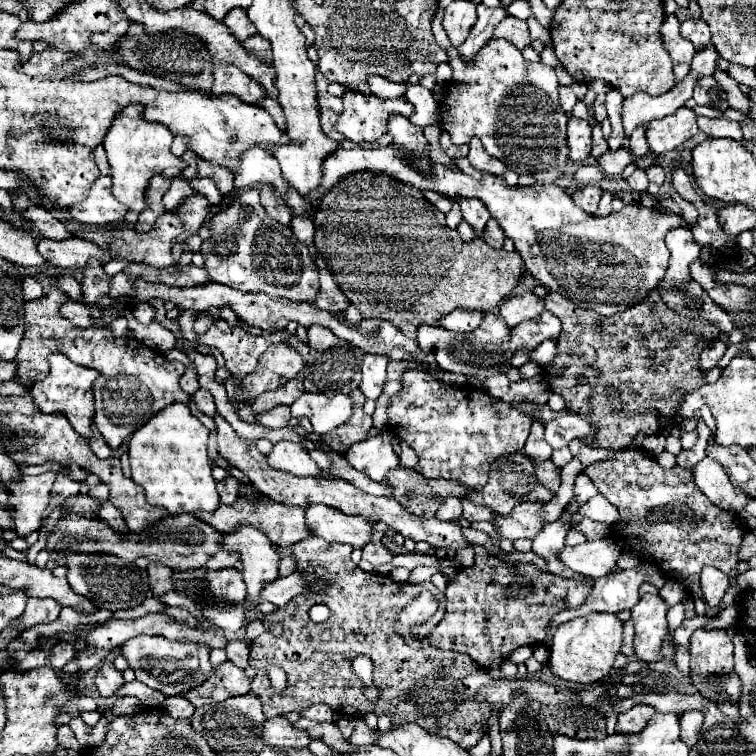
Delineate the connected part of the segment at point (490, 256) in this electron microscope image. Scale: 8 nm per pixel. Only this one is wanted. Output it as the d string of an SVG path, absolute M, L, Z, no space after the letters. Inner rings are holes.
M371 172L347 176L347 180L341 180L323 196L313 224L315 248L321 252L347 300L361 310L363 318L389 320L409 338L415 338L415 328L419 324L437 324L441 316L455 308L491 312L505 296L511 296L523 266L519 252L507 252L503 248L493 250L483 238L463 242L457 230L445 226L445 214L423 200L421 190L405 188L405 184L399 184L389 176L371 176Z

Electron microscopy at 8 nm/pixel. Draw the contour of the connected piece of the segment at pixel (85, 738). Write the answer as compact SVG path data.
M77 716L77 718L71 718L67 726L71 728L71 732L75 734L77 742L79 742L83 748L93 748L95 744L99 744L99 740L103 740L103 734L107 732L107 718L101 716L95 726L87 726L87 724Z

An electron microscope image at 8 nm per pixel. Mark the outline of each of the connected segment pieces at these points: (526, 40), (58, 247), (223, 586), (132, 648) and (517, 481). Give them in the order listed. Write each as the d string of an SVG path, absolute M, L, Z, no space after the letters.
M507 16L507 18L495 28L495 36L507 38L507 40L509 40L511 44L515 44L519 50L523 50L525 46L531 44L527 24L525 24L523 20L513 18L513 16Z
M77 236L67 238L67 240L39 240L37 250L45 258L47 266L57 266L57 268L79 268L85 270L87 260L95 256L99 262L107 262L111 254L107 250L101 250L99 246L81 240Z
M225 568L225 570L217 570L217 572L209 572L207 578L209 578L207 580L209 590L211 590L211 594L215 598L239 602L247 594L247 586L243 584L243 576L235 568Z
M137 636L121 646L121 654L135 670L135 678L139 682L163 692L165 696L179 696L181 692L197 688L207 680L207 676L199 670L197 648L191 648L191 644L171 644L169 640L163 640L163 636Z
M515 452L515 454L501 456L501 458L497 460L497 464L491 466L489 482L487 482L481 490L469 494L467 498L471 498L471 500L477 502L477 504L489 506L489 508L495 510L495 512L507 514L507 512L511 512L511 508L513 508L515 504L521 504L521 502L541 502L541 504L545 504L545 502L551 500L551 496L553 496L553 494L547 492L543 486L539 486L539 482L535 480L535 466L533 466L533 462L529 460L529 456Z

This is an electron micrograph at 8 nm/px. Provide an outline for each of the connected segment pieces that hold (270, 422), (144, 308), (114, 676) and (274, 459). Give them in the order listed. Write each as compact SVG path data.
M277 406L271 411L256 415L257 422L267 428L276 429L288 426L291 412L289 406Z
M139 303L132 309L132 313L141 324L150 324L154 321L154 310L147 303Z
M105 662L99 670L97 670L97 678L95 678L95 686L99 690L99 694L103 698L109 698L115 694L115 690L119 690L125 684L121 672L113 666L113 662Z
M277 442L267 460L275 470L293 476L321 476L321 468L309 458L307 450L295 442Z

